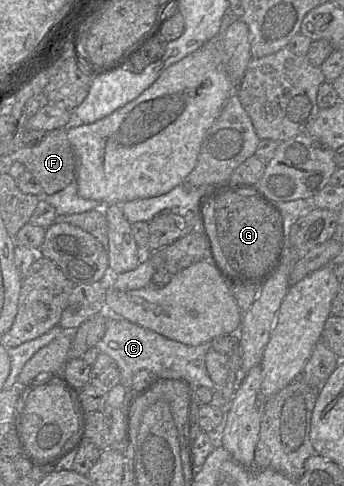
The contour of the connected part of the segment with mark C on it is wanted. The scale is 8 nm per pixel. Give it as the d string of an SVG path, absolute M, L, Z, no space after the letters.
M108 314L107 329L97 343L97 349L100 353L105 353L109 355L118 365L120 372L120 384L124 386L126 393L125 399L122 405L123 408L127 405L127 408L124 413L124 421L126 423L127 430L127 421L131 414L134 402L139 396L138 390L133 390L132 388L132 378L139 370L145 369L151 372L157 380L166 380L166 379L178 379L183 384L187 385L190 389L196 389L198 387L207 387L209 389L214 389L215 384L211 380L205 364L205 356L207 352L211 349L210 342L202 343L197 346L187 346L183 343L168 339L152 330L143 328L135 323L132 323L121 317L115 317Z

